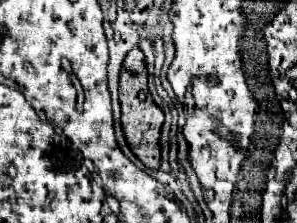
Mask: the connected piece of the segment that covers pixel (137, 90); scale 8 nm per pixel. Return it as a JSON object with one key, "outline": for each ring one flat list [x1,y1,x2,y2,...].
{"outline":[[140,48,128,52,124,60,124,68,120,74,120,104,122,104,122,130,130,150,142,160,146,168,158,170,160,168,160,128,164,122,164,112,154,104,148,92,148,72,146,60]]}

